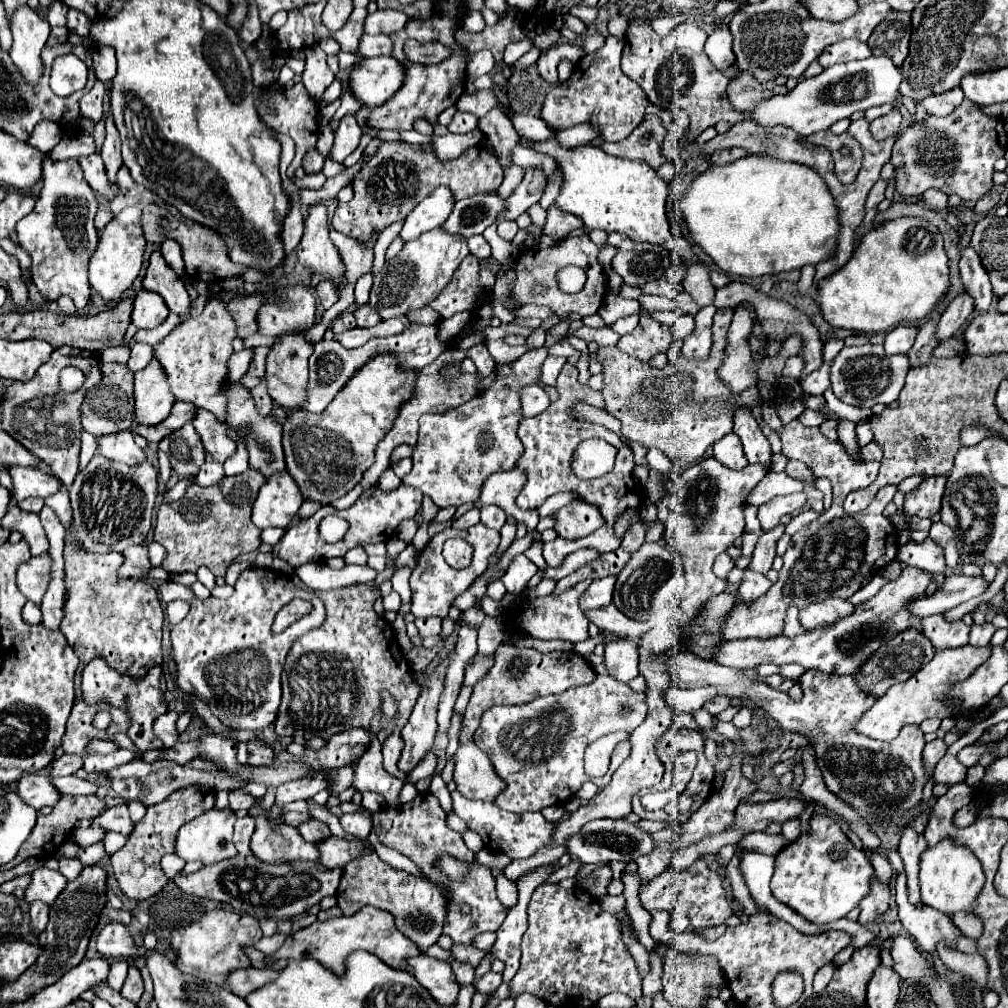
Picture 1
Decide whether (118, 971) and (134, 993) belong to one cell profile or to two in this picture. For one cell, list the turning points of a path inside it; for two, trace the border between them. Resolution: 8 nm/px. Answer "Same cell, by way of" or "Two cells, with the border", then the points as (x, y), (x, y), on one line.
Two cells, with the border (120, 993), (122, 987), (124, 986), (126, 977), (128, 976), (128, 971), (131, 966)

